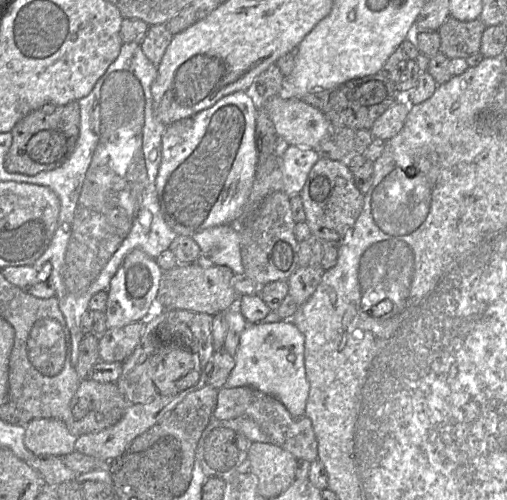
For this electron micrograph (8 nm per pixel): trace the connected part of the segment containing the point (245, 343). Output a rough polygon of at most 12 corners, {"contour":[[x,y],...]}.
{"contour":[[249,323],[224,387],[254,387],[302,417],[304,335]]}

